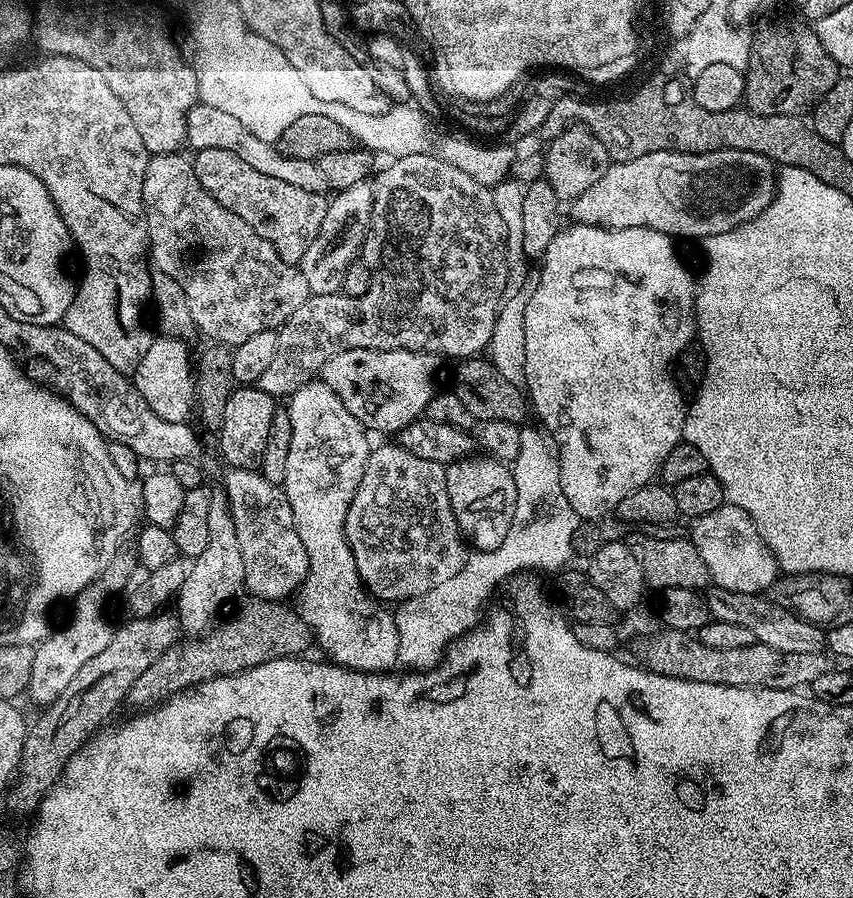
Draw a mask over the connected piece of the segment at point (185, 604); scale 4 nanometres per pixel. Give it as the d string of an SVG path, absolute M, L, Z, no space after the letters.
M222 490L212 492L209 529L210 539L206 541L206 550L192 560L190 574L186 574L186 582L182 582L174 600L174 613L181 622L181 633L188 638L203 637L217 623L216 615L223 610L224 603L234 599L236 591L244 588L242 549L238 546L238 536L234 534L228 495Z

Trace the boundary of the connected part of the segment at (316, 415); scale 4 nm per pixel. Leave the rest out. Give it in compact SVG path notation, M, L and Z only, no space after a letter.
M324 388L322 394L324 396L297 394L286 405L290 418L290 454L286 454L286 478L282 487L294 514L298 538L302 538L302 547L309 559L308 573L300 583L294 607L311 628L315 643L318 648L320 644L331 663L338 664L341 668L350 668L354 672L384 674L395 669L392 667L397 667L398 664L396 617L391 611L387 612L384 609L387 607L371 595L360 581L346 538L346 514L350 510L350 502L354 502L358 482L362 482L362 474L366 470L370 436L358 418L354 418L354 414L342 406L342 398L338 398L334 390Z

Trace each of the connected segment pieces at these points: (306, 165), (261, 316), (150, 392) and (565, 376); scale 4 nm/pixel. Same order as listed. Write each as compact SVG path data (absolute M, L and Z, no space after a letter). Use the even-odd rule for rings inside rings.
M197 103L196 107L188 114L186 126L186 144L192 150L230 150L254 170L266 174L270 178L282 178L282 182L290 182L290 186L298 186L298 190L310 190L323 193L328 188L326 178L322 178L322 170L315 160L298 160L285 156L277 145L270 140L254 138L238 118L231 117L224 110L214 110L214 106Z
M184 154L152 156L146 166L146 178L142 182L142 198L144 199L144 212L148 216L148 247L151 263L162 274L170 274L170 278L174 278L174 282L178 282L178 286L182 286L182 291L186 293L186 302L190 306L190 314L194 318L201 337L209 336L207 338L209 341L225 346L235 346L246 342L246 338L254 338L254 334L279 330L290 318L290 314L294 314L294 310L298 310L298 306L302 306L311 296L306 276L300 272L299 267L278 258L278 254L274 250L274 246L270 246L270 242L266 242L258 234L254 234L254 230L250 230L250 226L246 226L246 222L242 222L242 218L238 218L234 213L224 209L198 182L192 169L192 161L187 155L185 157Z
M161 335L153 339L150 350L136 367L134 383L142 394L146 406L164 418L166 422L185 423L188 415L194 412L194 397L196 395L196 378L194 375L194 356L188 353L189 345L182 340L175 340L173 336Z
M572 222L572 223L569 223L569 225L570 225L570 226L569 226L569 228L567 228L567 226L564 226L564 227L561 227L561 228L560 228L560 229L559 229L559 231L557 231L557 234L556 234L556 236L555 236L555 238L553 238L553 240L552 240L552 241L551 241L551 242L550 242L550 246L549 246L549 247L548 247L548 248L547 248L547 249L546 249L546 250L545 250L545 251L544 251L544 259L543 259L543 261L542 261L542 263L541 263L541 264L540 264L540 265L539 265L539 268L538 268L538 271L539 271L539 274L540 274L540 281L539 281L539 282L538 282L538 286L537 286L537 287L536 287L536 289L535 289L535 290L534 290L534 294L533 294L533 295L532 295L532 296L530 296L530 306L526 306L526 382L525 382L525 383L524 383L524 388L525 388L525 389L526 389L526 395L527 395L527 397L528 397L528 399L529 399L529 401L530 401L530 408L531 408L531 411L532 411L532 412L533 412L533 413L534 413L534 416L537 416L537 418L538 418L538 419L540 419L540 420L541 420L541 422L542 422L542 423L544 423L544 425L542 425L542 428L543 428L543 431L544 431L544 432L545 432L545 433L547 433L547 435L548 435L548 436L549 436L549 437L550 437L550 440L551 440L551 443L552 443L552 444L553 444L553 445L554 445L554 448L555 448L555 451L556 451L556 452L557 452L557 453L558 453L558 459L559 459L559 461L560 461L560 481L561 481L561 482L562 482L562 494L566 494L566 502L570 502L570 506L571 506L571 507L572 507L572 508L573 508L573 510L574 510L574 511L576 511L576 515L577 515L577 516L579 516L579 517L580 517L580 519L581 519L581 521L584 521L584 522L586 522L586 521L588 521L588 520L590 520L590 519L591 519L591 518L604 518L604 517L607 517L607 516L608 516L608 515L609 515L609 514L612 514L612 513L615 513L615 510L616 510L616 507L617 507L617 506L618 506L618 502L622 502L622 498L626 498L626 494L630 494L630 493L631 493L631 492L633 492L633 491L634 491L634 490L638 490L638 489L639 489L639 488L640 488L640 487L641 487L641 486L642 486L642 485L643 485L643 484L650 484L650 483L653 483L653 480L654 480L654 477L655 477L655 476L656 476L656 475L657 475L657 473L659 473L659 471L660 471L660 467L661 467L661 466L662 466L662 462L666 462L666 454L670 454L670 450L674 450L674 446L678 446L678 445L679 445L679 444L680 444L680 443L682 443L682 441L683 441L683 439L684 439L684 413L685 413L685 411L686 411L686 396L685 396L685 400L684 400L684 396L683 396L683 394L682 394L682 393L680 393L680 388L679 388L679 386L678 386L678 385L676 385L676 380L675 380L675 378L674 378L674 377L672 377L672 368L673 368L673 372L674 372L674 365L675 365L675 364L676 364L676 363L677 363L677 361L679 361L679 359L680 359L680 356L681 356L681 355L682 355L682 354L683 354L683 353L684 353L684 350L685 350L685 348L687 348L687 347L688 347L688 345L689 345L689 344L691 344L691 343L693 343L693 340L694 340L694 337L695 337L695 336L696 336L696 286L697 286L697 281L696 281L696 280L695 280L695 279L694 279L694 272L693 272L693 276L692 276L692 272L691 272L691 270L690 270L690 269L688 269L688 268L687 268L687 266L686 266L686 265L684 265L684 260L683 260L683 258L682 258L682 257L680 257L680 252L679 252L679 250L678 250L678 249L676 249L676 244L677 244L677 241L676 241L676 240L675 240L675 239L673 239L673 237L670 237L670 236L667 236L667 235L666 235L666 234L662 234L662 233L661 233L661 232L658 232L658 231L656 231L656 230L650 230L650 229L649 229L649 228L599 228L599 227L598 227L598 226L586 226L586 225L585 225L585 224L578 224L578 223L575 223L575 222Z

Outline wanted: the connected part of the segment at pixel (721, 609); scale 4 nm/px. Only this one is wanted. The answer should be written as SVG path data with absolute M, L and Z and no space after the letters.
M712 586L707 589L706 599L714 620L730 622L733 626L746 626L746 630L754 634L758 644L765 644L787 653L814 654L825 651L825 629L790 614L790 610L778 607L773 600L768 599L767 595L747 596Z

